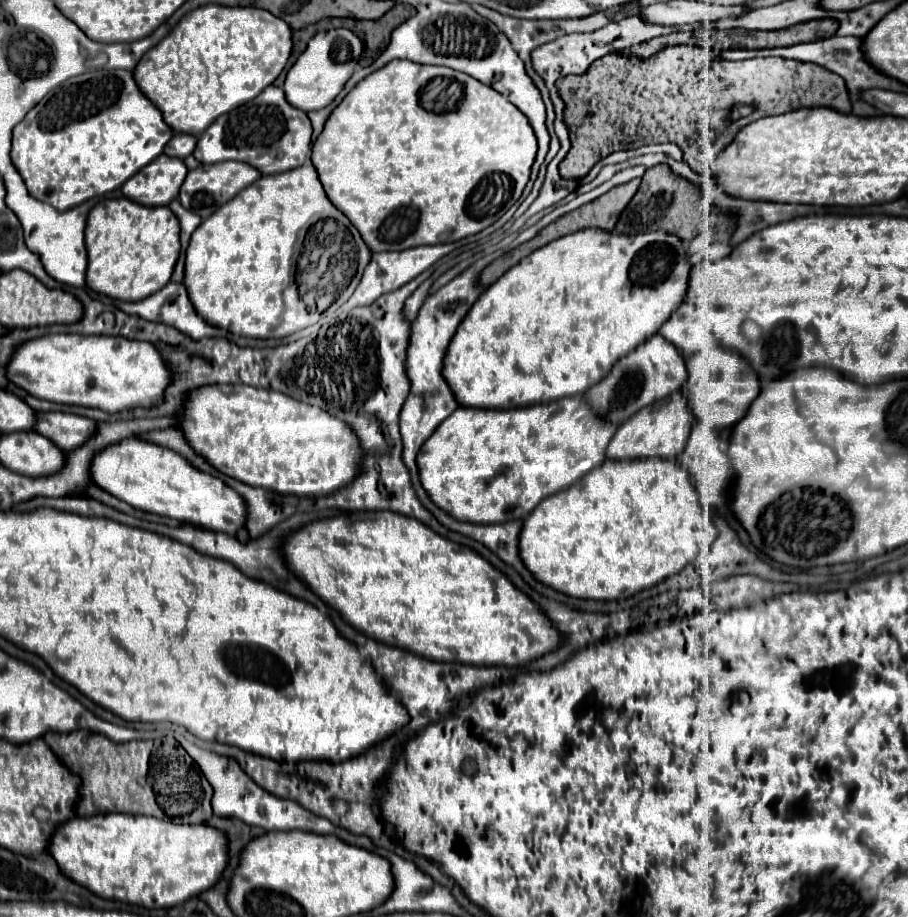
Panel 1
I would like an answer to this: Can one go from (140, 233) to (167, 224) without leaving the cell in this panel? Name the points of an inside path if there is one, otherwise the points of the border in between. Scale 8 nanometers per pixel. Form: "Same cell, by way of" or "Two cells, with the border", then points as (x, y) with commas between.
Same cell, by way of (155, 234)

